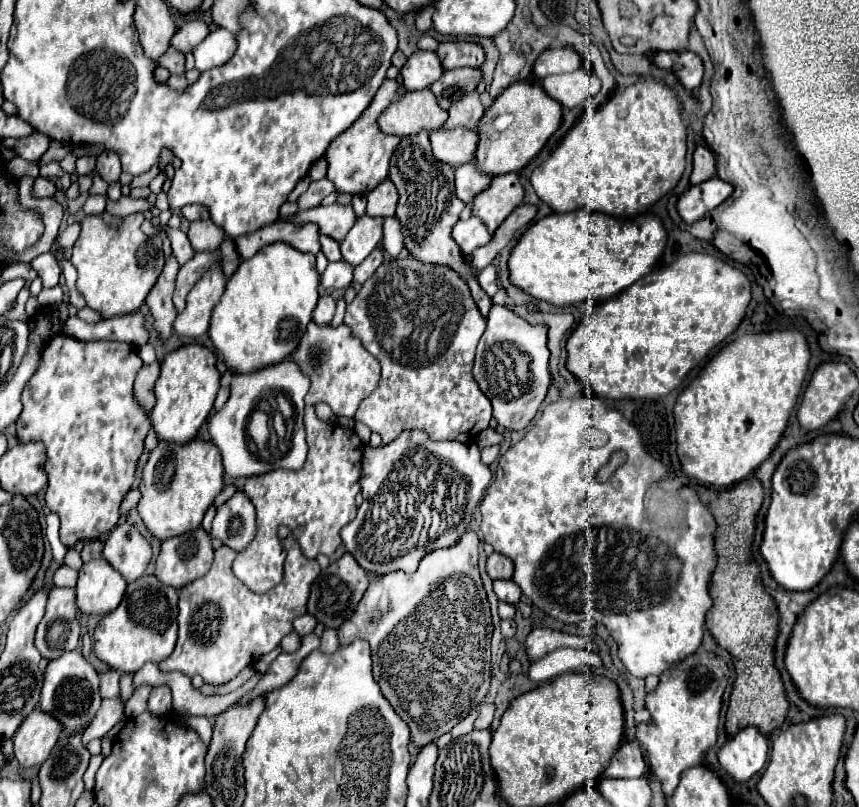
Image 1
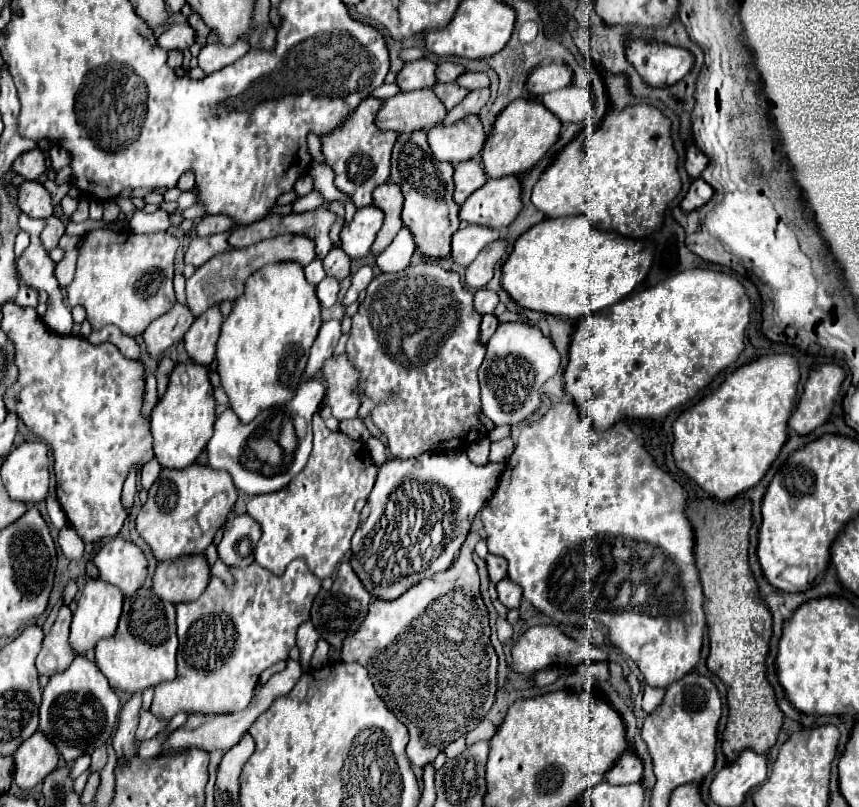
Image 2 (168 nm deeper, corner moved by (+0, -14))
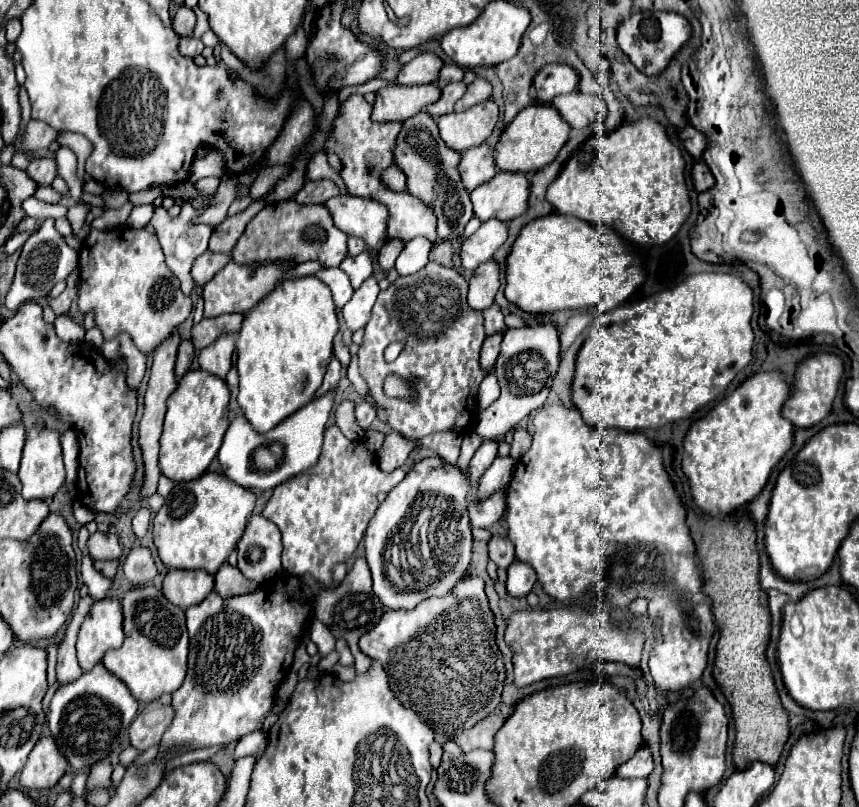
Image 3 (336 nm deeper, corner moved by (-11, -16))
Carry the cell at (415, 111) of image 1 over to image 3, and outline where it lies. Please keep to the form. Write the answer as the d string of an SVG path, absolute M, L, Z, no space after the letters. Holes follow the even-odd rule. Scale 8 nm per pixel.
M390 84L376 92L376 100L372 104L372 120L376 122L392 122L406 120L416 112L424 110L430 102L440 98L440 88L436 84L422 86L400 86Z

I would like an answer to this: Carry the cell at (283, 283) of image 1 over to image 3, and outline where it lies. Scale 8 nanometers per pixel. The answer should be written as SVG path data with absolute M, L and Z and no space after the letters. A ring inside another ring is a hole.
M316 276L286 280L280 288L270 292L260 304L256 304L256 308L252 308L246 314L242 330L236 338L236 350L238 350L236 366L240 374L238 404L246 420L252 424L252 428L258 434L266 434L268 430L278 426L284 418L288 418L290 414L294 414L314 398L314 392L320 388L326 368L330 364L332 340L336 332L338 332L338 316L332 292Z

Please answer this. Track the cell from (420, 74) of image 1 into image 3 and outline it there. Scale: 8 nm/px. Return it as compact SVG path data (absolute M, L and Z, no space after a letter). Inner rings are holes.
M420 52L414 60L402 66L396 82L404 86L416 86L416 84L432 84L438 80L442 60L432 52Z

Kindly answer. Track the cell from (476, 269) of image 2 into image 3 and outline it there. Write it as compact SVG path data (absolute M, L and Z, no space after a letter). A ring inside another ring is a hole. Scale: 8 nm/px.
M488 260L480 264L474 270L474 276L470 278L470 290L468 290L468 304L476 308L478 312L484 312L494 304L494 296L500 288L498 280L498 264L494 260Z

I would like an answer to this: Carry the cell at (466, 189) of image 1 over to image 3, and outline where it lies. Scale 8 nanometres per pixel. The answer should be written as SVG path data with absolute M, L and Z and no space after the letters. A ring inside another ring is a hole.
M486 142L464 150L462 160L458 164L458 170L460 170L464 186L472 192L472 188L488 182L496 174L494 150Z

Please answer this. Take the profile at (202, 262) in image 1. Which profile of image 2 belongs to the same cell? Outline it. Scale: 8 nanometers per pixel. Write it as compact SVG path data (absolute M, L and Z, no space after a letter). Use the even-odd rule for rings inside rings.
M275 236L263 242L257 242L249 248L233 248L227 250L223 254L213 256L209 262L205 262L203 266L199 266L195 270L195 274L187 280L185 286L185 294L187 294L187 306L193 312L193 316L197 318L199 314L203 314L209 306L219 304L221 300L235 300L243 294L243 286L247 276L251 276L253 272L257 272L259 268L273 264L273 262L299 262L301 266L307 266L311 260L315 260L315 242L311 238L305 236Z

